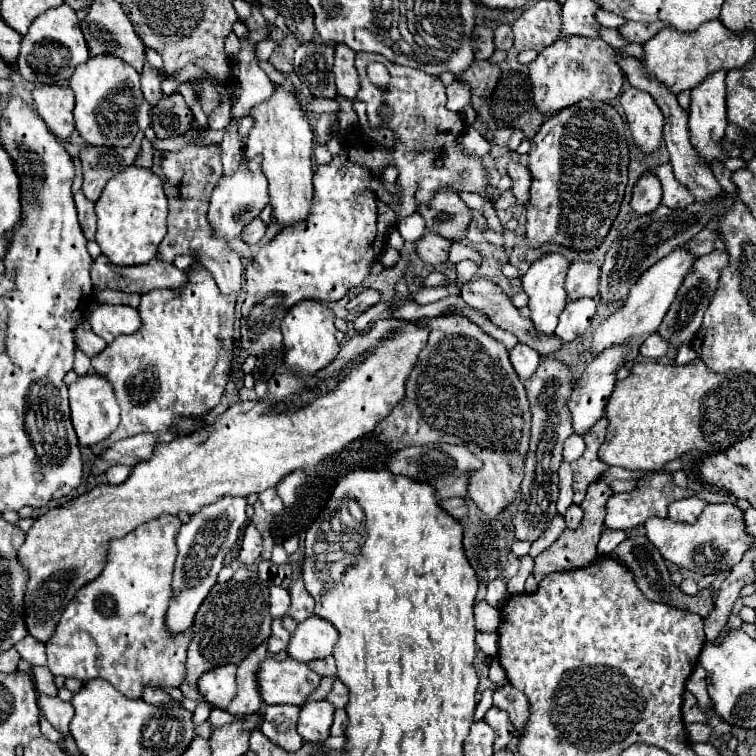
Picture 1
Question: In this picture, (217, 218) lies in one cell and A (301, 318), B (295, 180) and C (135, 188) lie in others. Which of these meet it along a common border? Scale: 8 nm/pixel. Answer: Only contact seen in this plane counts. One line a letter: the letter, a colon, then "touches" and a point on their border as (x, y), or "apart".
A: apart
B: touches (263, 173)
C: apart

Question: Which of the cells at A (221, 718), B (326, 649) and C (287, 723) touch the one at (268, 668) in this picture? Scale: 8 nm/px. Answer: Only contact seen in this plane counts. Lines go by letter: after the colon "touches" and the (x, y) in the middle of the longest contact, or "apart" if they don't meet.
A: apart
B: touches (297, 660)
C: touches (282, 703)

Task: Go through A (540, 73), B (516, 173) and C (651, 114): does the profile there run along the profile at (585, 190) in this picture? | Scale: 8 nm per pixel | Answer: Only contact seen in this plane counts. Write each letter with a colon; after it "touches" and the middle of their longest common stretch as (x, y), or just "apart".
A: touches (577, 103)
B: touches (530, 182)
C: touches (627, 126)

